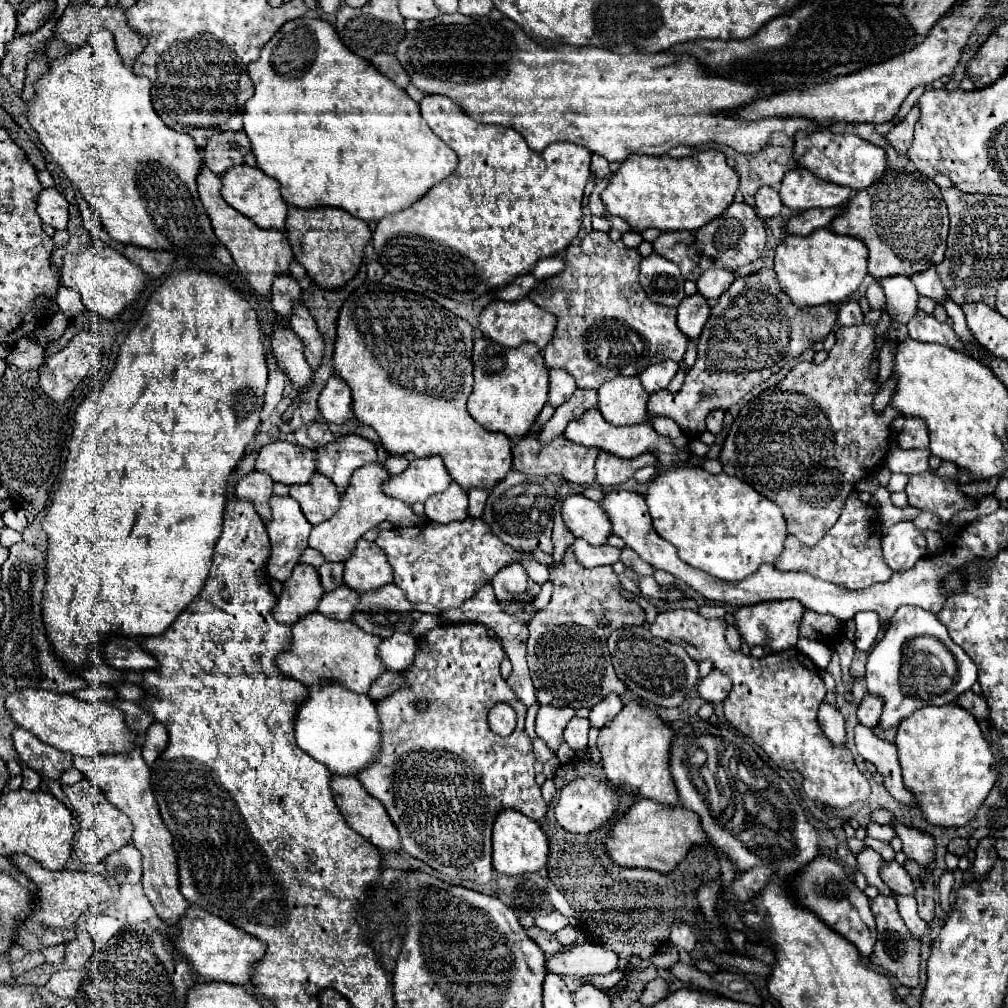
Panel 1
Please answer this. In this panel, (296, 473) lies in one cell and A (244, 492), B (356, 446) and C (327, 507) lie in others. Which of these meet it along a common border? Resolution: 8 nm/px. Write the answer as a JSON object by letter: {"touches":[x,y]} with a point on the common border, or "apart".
{"A":{"touches":[267,472]},"B":{"touches":[315,459]},"C":{"touches":[303,483]}}

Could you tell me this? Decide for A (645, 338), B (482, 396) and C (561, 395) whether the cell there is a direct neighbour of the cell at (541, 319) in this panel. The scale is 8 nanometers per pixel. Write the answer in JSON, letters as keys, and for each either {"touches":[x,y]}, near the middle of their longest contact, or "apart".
{"A":{"touches":[550,313]},"B":{"touches":[512,346]},"C":"apart"}

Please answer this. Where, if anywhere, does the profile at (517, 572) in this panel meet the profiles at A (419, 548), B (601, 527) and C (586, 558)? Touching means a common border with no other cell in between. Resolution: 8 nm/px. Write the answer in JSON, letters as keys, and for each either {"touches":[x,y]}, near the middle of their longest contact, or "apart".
{"A":{"touches":[502,567]},"B":"apart","C":"apart"}

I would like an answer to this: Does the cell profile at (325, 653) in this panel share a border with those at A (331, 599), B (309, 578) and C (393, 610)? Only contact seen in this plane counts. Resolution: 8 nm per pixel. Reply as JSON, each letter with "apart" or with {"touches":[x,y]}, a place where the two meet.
{"A":{"touches":[332,617]},"B":{"touches":[303,615]},"C":{"touches":[364,630]}}

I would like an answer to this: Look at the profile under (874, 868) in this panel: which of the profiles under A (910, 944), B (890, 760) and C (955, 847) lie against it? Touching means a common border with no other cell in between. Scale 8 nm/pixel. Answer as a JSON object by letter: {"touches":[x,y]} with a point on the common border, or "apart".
{"A":{"touches":[886,895]},"B":"apart","C":"apart"}

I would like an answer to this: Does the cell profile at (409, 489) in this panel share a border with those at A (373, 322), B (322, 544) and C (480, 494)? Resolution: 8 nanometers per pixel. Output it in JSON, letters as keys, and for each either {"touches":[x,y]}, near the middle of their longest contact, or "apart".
{"A":{"touches":[443,462]},"B":{"touches":[393,496]},"C":"apart"}

